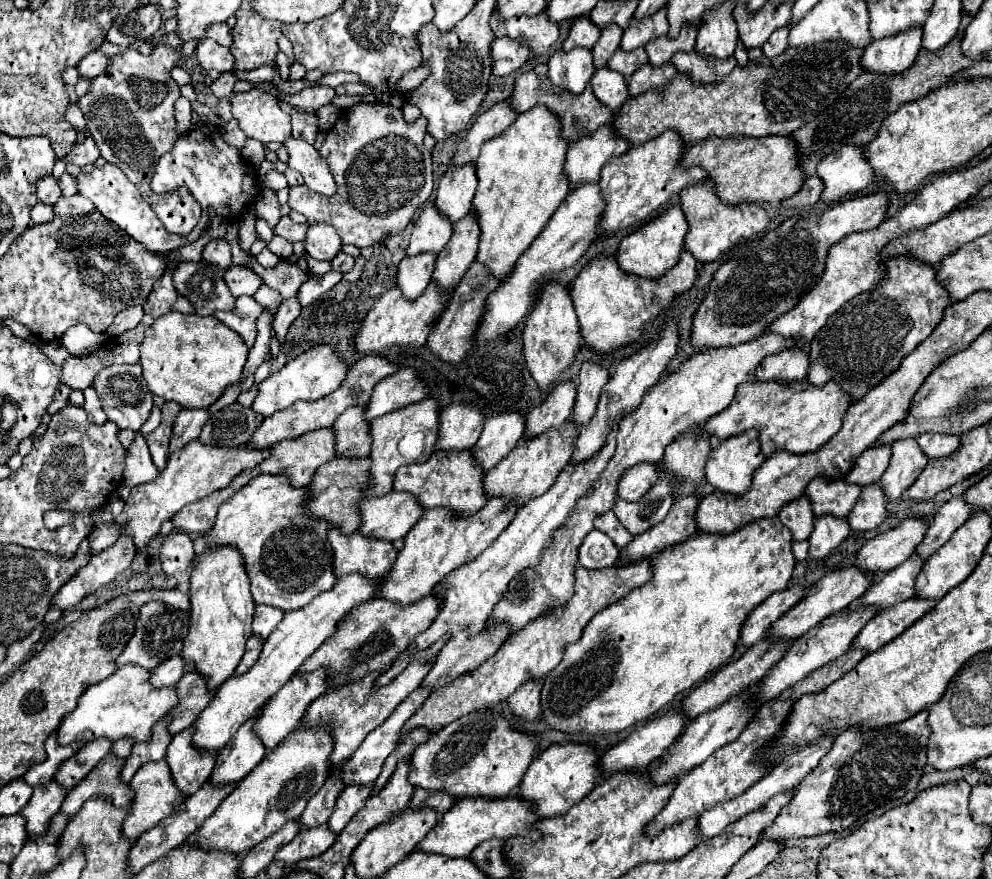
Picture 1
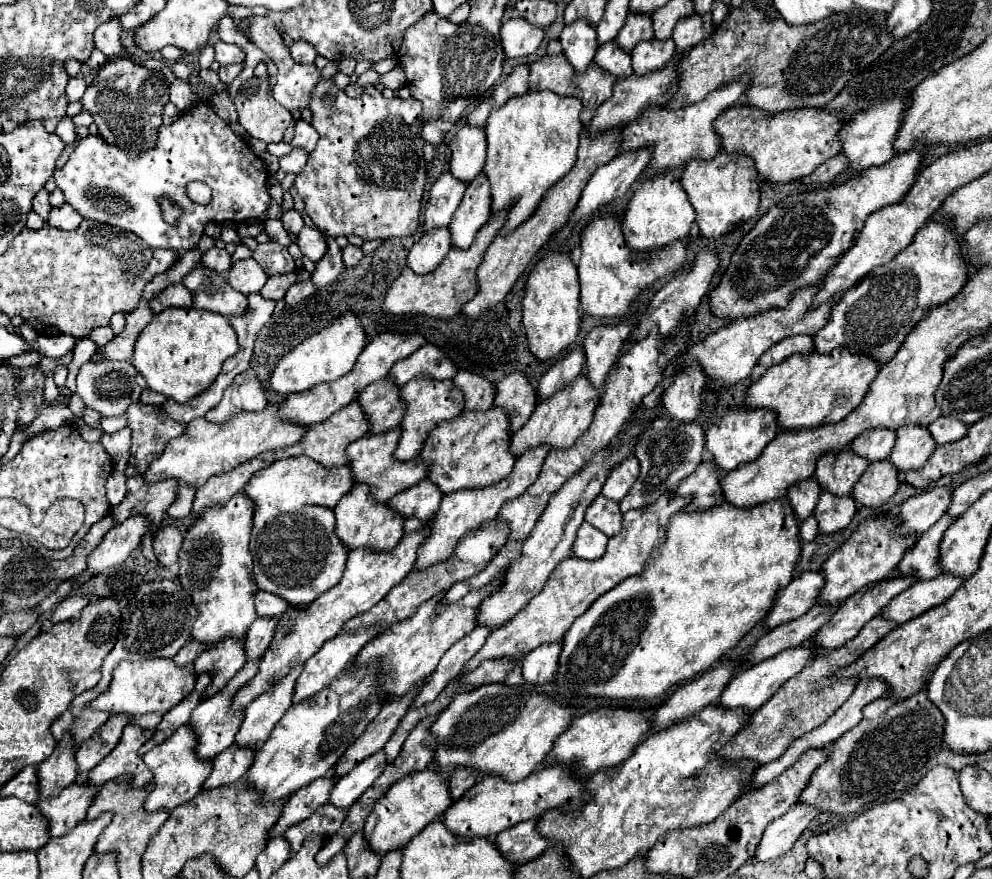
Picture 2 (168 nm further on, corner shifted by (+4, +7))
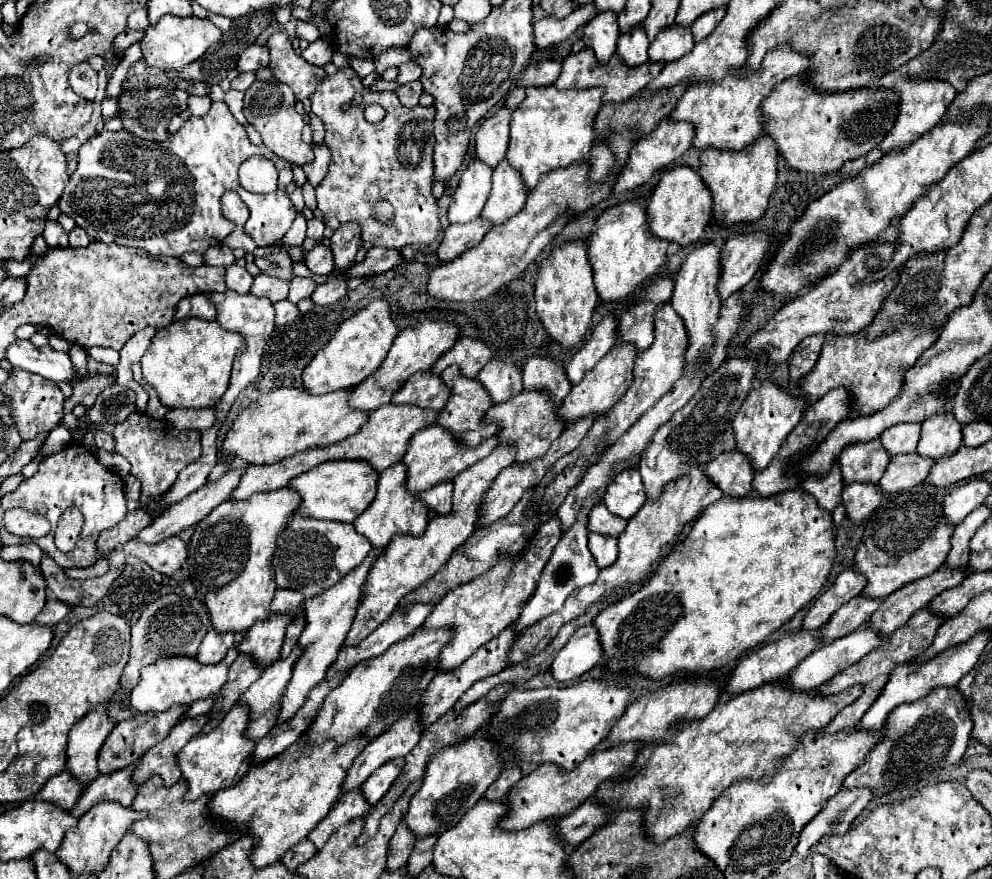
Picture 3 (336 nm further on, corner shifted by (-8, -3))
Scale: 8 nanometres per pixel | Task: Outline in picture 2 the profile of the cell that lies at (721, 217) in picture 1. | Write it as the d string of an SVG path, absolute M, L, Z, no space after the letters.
M718 153L712 161L688 161L680 181L696 211L696 225L704 239L718 239L732 231L736 223L744 223L758 213L758 173L748 157Z

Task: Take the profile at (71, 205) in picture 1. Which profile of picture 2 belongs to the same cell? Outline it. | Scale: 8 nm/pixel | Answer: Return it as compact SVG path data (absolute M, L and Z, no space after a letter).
M62 203L58 207L52 207L50 217L48 217L48 225L62 229L62 231L72 231L80 225L84 217L70 205L70 203Z

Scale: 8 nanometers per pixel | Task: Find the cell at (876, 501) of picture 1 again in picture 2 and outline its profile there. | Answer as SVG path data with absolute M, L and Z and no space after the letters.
M874 461L854 485L852 497L862 507L880 507L892 499L898 489L898 473L890 461Z

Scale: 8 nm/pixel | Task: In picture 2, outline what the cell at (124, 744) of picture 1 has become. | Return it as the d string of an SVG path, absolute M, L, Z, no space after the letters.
M148 713L132 718L129 725L137 725L143 728L144 730L150 730L155 728L161 720L162 716L156 713Z

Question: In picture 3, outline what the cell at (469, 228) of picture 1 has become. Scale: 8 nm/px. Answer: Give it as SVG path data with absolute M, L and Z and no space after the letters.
M504 159L494 167L492 193L482 211L482 217L486 217L492 225L500 225L524 207L526 197L528 197L528 191L520 171L516 171Z

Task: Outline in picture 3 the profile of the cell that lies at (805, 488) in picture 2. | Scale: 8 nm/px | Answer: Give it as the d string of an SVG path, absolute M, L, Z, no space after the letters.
M838 461L832 463L832 469L826 475L810 475L810 477L806 477L800 487L804 491L808 491L810 495L814 495L822 509L834 511L842 503L842 489L844 489Z

